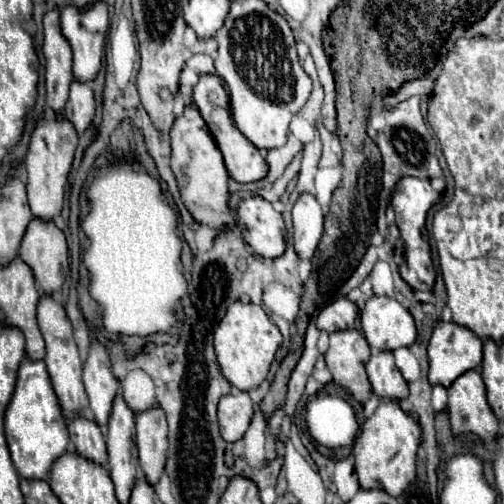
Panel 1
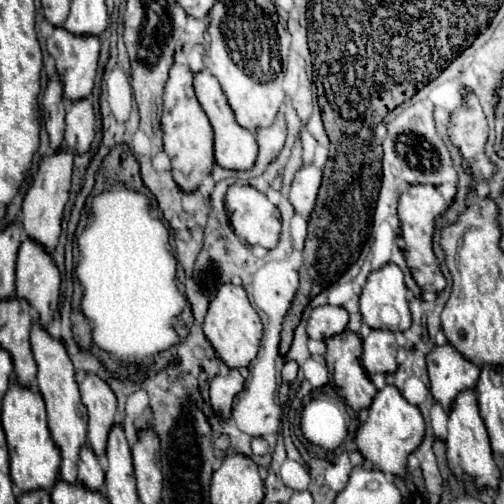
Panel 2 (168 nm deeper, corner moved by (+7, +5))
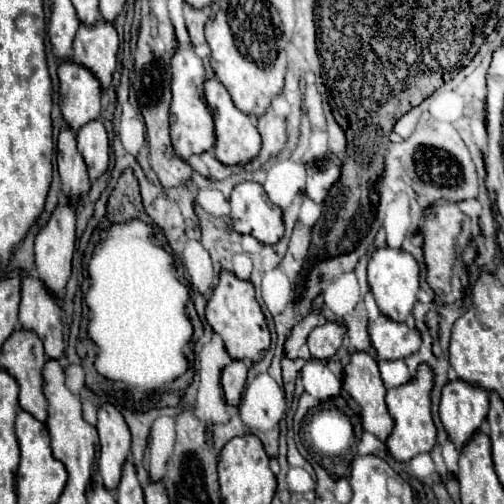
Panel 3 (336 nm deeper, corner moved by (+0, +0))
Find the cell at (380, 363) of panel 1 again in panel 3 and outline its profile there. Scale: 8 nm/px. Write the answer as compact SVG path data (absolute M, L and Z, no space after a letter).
M379 315L369 325L369 337L377 349L379 359L405 359L421 347L421 333L409 329L405 323L391 321L385 315Z

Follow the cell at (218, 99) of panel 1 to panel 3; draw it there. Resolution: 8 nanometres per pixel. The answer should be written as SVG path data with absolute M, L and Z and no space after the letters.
M217 79L205 81L205 99L215 119L215 147L213 147L215 157L225 165L241 165L251 161L261 149L261 137L253 119L235 107L229 91Z

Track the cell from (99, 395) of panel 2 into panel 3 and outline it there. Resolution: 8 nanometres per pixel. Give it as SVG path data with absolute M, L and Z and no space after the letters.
M109 403L99 409L97 433L101 443L99 475L105 489L115 491L123 473L123 465L131 455L131 433L123 415Z

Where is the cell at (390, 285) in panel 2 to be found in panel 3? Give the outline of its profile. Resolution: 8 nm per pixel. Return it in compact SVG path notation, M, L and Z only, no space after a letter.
M387 245L379 247L369 257L367 279L381 313L393 321L405 321L405 317L413 311L413 305L417 301L417 291L419 291L419 265L415 257L403 249L395 249Z

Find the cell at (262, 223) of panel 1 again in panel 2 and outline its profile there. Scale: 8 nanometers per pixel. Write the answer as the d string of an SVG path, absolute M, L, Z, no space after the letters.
M234 184L228 188L228 194L226 194L226 212L228 212L230 224L236 232L236 236L246 240L250 246L260 244L266 250L270 250L278 244L278 240L280 240L280 212L274 204L270 204L266 194L258 192L252 186Z

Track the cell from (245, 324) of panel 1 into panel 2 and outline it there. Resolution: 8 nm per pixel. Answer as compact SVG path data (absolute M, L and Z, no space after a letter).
M224 284L218 288L216 296L210 300L210 308L204 320L204 336L210 340L216 356L228 368L246 368L256 358L262 340L262 320L248 302L248 294L242 286Z

